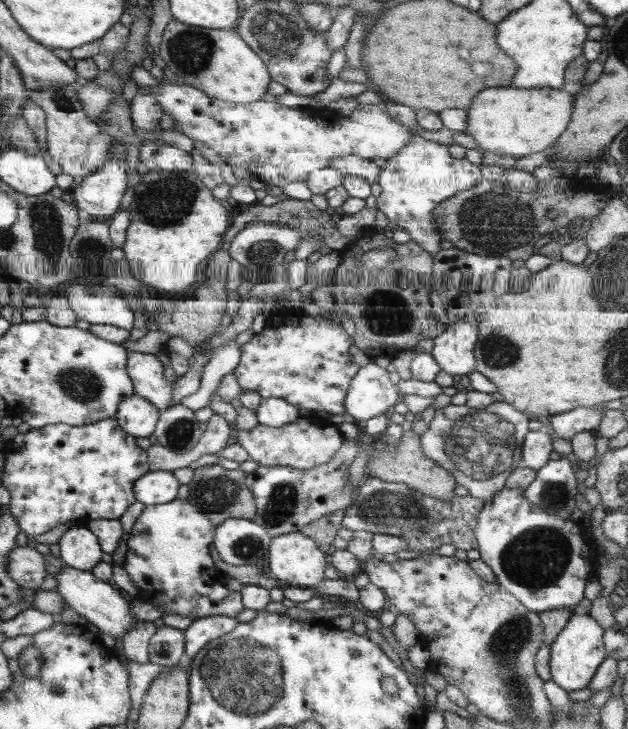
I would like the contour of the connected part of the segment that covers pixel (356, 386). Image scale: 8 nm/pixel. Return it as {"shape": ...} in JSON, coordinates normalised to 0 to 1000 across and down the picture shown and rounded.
{"shape":[[[594,495],[573,505],[548,543],[548,569],[576,582],[580,578],[623,561],[632,551],[634,536],[624,529],[611,502]]]}

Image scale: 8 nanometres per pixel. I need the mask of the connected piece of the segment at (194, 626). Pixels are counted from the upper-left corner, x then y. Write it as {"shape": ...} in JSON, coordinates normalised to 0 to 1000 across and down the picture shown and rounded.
{"shape":[[[333,845],[307,849],[298,861],[288,864],[295,875],[293,903],[312,900],[312,896],[342,878],[369,866],[381,856],[374,846]]]}

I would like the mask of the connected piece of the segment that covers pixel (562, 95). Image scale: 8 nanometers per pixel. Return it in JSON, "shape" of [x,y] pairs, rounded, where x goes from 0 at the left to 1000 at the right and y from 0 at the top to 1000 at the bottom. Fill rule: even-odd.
{"shape":[[[772,121],[753,132],[744,154],[739,184],[750,188],[766,209],[818,218],[861,209],[884,196],[904,174],[912,151],[911,121]]]}

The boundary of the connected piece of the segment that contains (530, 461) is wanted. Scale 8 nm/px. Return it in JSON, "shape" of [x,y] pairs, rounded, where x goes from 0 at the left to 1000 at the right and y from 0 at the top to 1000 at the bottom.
{"shape":[[[866,590],[839,591],[828,615],[828,635],[836,642],[858,645],[873,631],[879,619],[879,601]]]}

